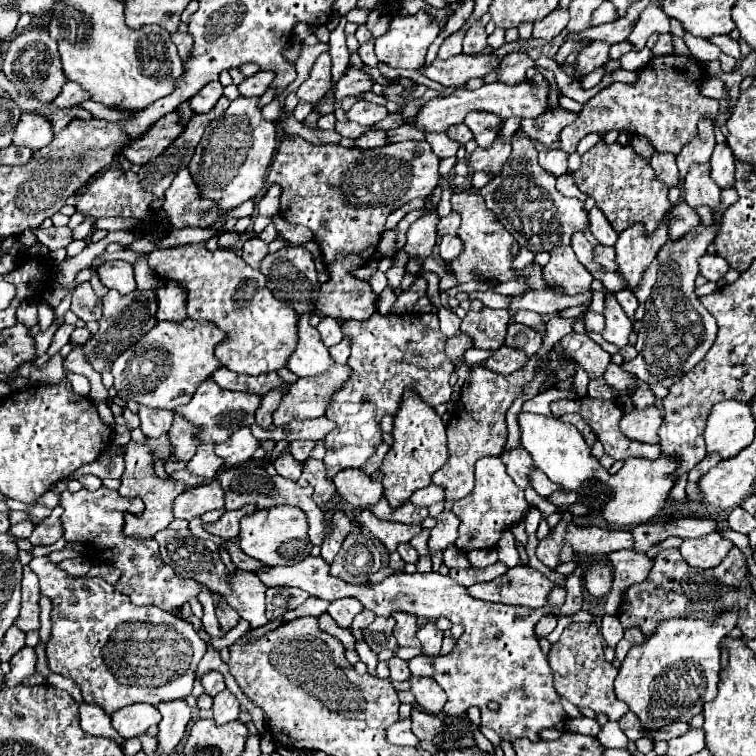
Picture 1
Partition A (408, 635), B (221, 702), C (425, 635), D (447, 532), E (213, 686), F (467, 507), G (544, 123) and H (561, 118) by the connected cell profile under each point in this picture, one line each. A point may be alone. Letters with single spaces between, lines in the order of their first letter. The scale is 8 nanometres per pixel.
A
B
C
D
E
F
G H

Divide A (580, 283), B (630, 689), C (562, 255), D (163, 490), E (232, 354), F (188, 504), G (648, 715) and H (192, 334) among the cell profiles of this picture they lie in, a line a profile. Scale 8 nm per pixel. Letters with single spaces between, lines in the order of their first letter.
A C
B G
D
E
F
H

